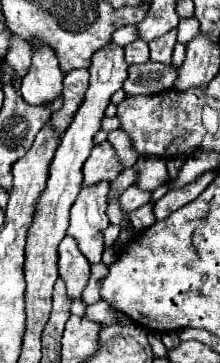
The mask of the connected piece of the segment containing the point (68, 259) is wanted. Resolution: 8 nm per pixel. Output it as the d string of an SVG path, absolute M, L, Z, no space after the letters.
M65 237L59 245L59 275L67 283L67 293L73 297L71 313L83 317L85 305L81 303L81 291L89 279L89 261L85 261L85 255L77 251L77 241L73 237Z

